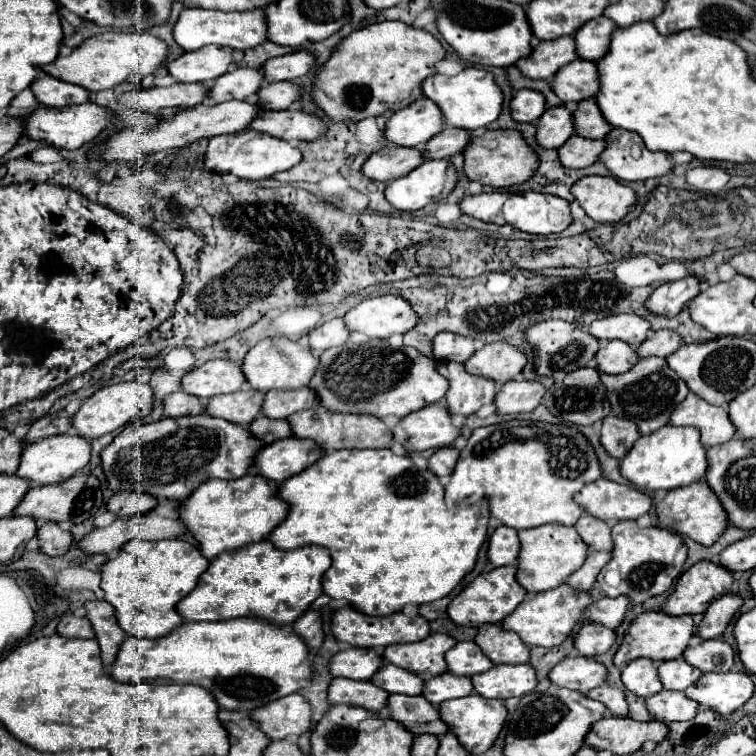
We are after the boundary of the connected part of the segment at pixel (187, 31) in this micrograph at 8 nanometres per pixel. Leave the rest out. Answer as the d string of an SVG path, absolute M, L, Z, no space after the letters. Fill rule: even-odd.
M183 9L173 27L173 37L185 51L195 51L205 45L223 45L223 47L245 51L249 47L265 43L267 41L265 35L267 35L267 25L261 9L237 11L237 13L221 13L209 9Z

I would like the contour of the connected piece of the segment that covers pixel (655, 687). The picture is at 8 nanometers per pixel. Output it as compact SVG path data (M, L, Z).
M635 659L623 669L625 687L641 697L651 697L663 689L663 683L657 675L659 663L653 659Z

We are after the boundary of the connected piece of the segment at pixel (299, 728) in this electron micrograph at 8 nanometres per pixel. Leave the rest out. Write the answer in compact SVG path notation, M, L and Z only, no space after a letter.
M293 693L277 699L277 703L269 703L269 707L253 711L253 719L271 741L299 737L311 729L311 703L303 695Z

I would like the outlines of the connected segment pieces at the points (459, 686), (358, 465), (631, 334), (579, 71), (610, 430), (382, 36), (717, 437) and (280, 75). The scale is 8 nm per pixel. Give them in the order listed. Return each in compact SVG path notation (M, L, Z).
M449 671L445 675L437 675L437 679L427 679L425 691L423 691L425 699L429 699L433 705L441 705L443 701L449 701L449 699L467 697L471 693L473 693L471 679L451 675Z
M389 449L329 451L301 475L289 477L279 487L279 495L289 503L289 515L273 529L269 541L285 551L305 543L327 547L333 563L323 579L323 591L333 599L347 599L367 615L389 615L409 603L423 605L449 595L475 567L491 517L485 497L469 497L447 505L445 487L431 469L419 469L407 455L399 457Z
M635 313L631 315L611 315L599 321L593 321L589 327L591 335L595 335L601 341L621 339L631 345L641 345L651 335L651 323L645 317L639 317Z
M575 59L561 67L551 81L551 89L563 103L577 103L595 97L599 89L599 75L595 63Z
M609 415L603 419L601 443L611 457L623 459L639 437L641 435L639 435L637 425L633 421L617 417L617 415Z
M401 21L373 23L369 27L349 33L333 49L331 57L323 63L323 67L317 71L313 79L311 99L335 123L379 117L385 111L397 111L413 103L421 95L421 79L427 79L429 75L433 75L433 65L441 61L443 55L445 55L445 49L441 47L441 43L423 29L413 29L411 25L405 25Z
M689 393L681 407L673 411L671 423L697 427L701 431L701 443L705 443L705 447L715 447L737 437L737 427L729 419L727 409L711 405L695 393Z
M295 51L295 53L283 55L283 57L269 59L267 63L263 63L261 71L263 71L263 77L267 83L289 81L289 79L305 75L313 67L313 63L315 63L315 59L311 53Z

